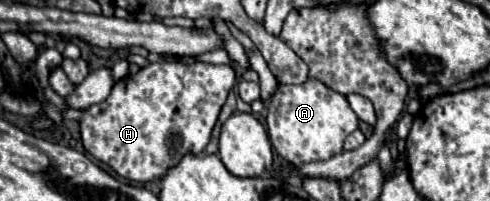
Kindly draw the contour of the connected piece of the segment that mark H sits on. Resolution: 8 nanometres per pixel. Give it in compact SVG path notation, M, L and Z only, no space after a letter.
M155 62L141 68L135 76L119 80L109 98L101 104L95 104L87 110L68 108L62 112L63 118L73 118L81 124L81 142L85 150L97 160L109 164L119 176L133 182L147 182L161 178L173 164L185 154L199 154L205 150L211 138L211 130L217 122L219 110L227 100L229 90L233 88L237 76L231 66L213 66L213 64L171 64Z

